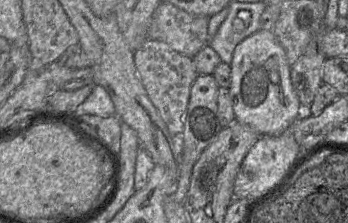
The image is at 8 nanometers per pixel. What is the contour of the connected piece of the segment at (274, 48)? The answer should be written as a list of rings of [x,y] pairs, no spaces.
[[[258,30],[240,42],[234,49],[230,67],[229,91],[235,118],[261,136],[282,134],[305,112],[291,82],[285,50],[271,30]]]

